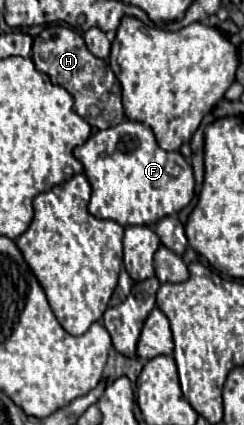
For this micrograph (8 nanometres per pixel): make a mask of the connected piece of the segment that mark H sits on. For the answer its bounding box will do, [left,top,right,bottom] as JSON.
[31,26,125,128]

